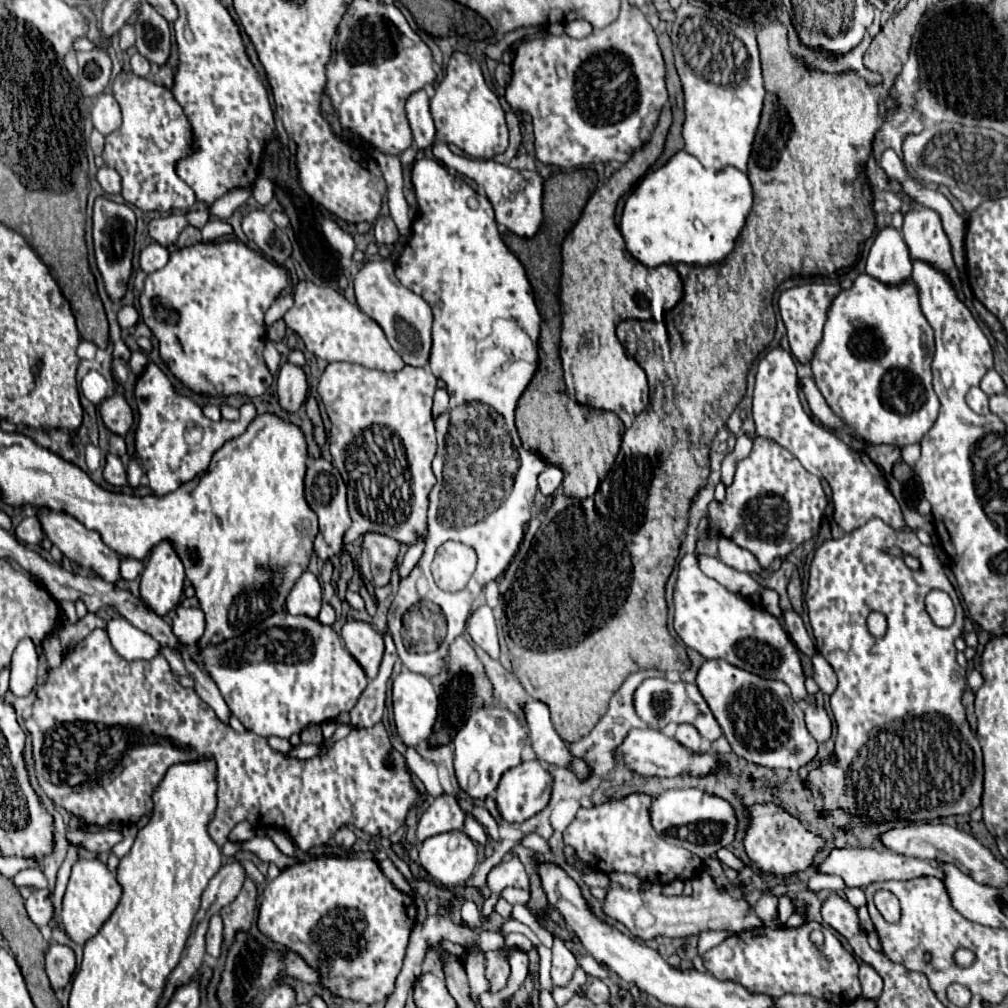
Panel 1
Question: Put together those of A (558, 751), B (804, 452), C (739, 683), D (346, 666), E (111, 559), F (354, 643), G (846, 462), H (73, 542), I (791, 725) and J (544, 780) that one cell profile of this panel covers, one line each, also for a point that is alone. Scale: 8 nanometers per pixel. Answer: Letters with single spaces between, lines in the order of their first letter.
A
B G
C I
D
E H
F
J

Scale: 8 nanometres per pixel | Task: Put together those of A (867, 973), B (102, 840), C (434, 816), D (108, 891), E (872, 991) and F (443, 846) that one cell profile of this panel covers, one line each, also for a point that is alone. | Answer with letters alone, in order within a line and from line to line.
A E
B
C
D
F

